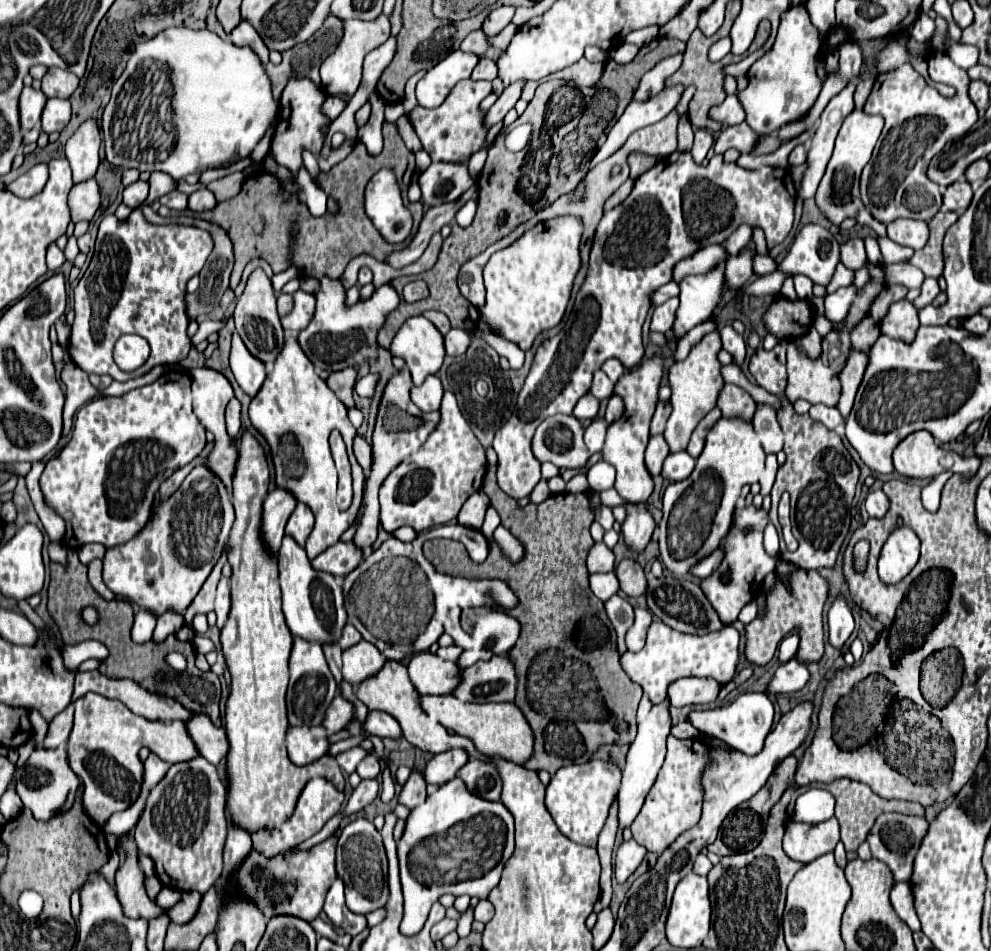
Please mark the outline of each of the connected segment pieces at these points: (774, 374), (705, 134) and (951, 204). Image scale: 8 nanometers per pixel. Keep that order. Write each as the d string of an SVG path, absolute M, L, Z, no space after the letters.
M776 344L770 352L758 348L750 360L754 380L770 394L782 394L786 388L786 346Z
M696 130L696 138L694 138L694 146L692 146L692 158L696 164L702 164L702 160L706 158L710 146L712 146L714 138L708 130Z
M966 180L954 182L954 186L948 186L944 190L944 206L942 206L944 210L962 214L970 202L972 202L972 186Z

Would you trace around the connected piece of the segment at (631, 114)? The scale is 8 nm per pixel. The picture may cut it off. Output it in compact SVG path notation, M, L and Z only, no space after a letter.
M674 86L670 90L664 90L656 98L650 98L648 102L630 102L628 108L624 110L624 114L612 126L604 146L590 160L589 169L602 162L604 158L608 158L612 152L616 152L634 130L656 124L658 120L666 118L676 108L680 94L682 94L682 86Z

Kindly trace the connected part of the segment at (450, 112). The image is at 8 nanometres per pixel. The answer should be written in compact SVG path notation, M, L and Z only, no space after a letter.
M462 80L454 86L454 90L448 94L448 98L438 106L438 108L422 108L422 106L416 106L408 118L424 146L424 150L430 154L432 162L468 162L468 160L452 160L452 124L454 124L454 134L458 132L458 140L460 140L460 134L464 136L464 130L466 134L470 132L470 138L472 136L488 136L488 126L486 126L486 112L480 110L480 102L492 92L492 82L488 80Z

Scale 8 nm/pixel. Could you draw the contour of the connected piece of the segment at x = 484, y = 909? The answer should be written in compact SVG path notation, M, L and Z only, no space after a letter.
M480 900L474 908L474 920L486 924L486 922L490 922L492 916L494 916L494 906L490 906L488 900Z

